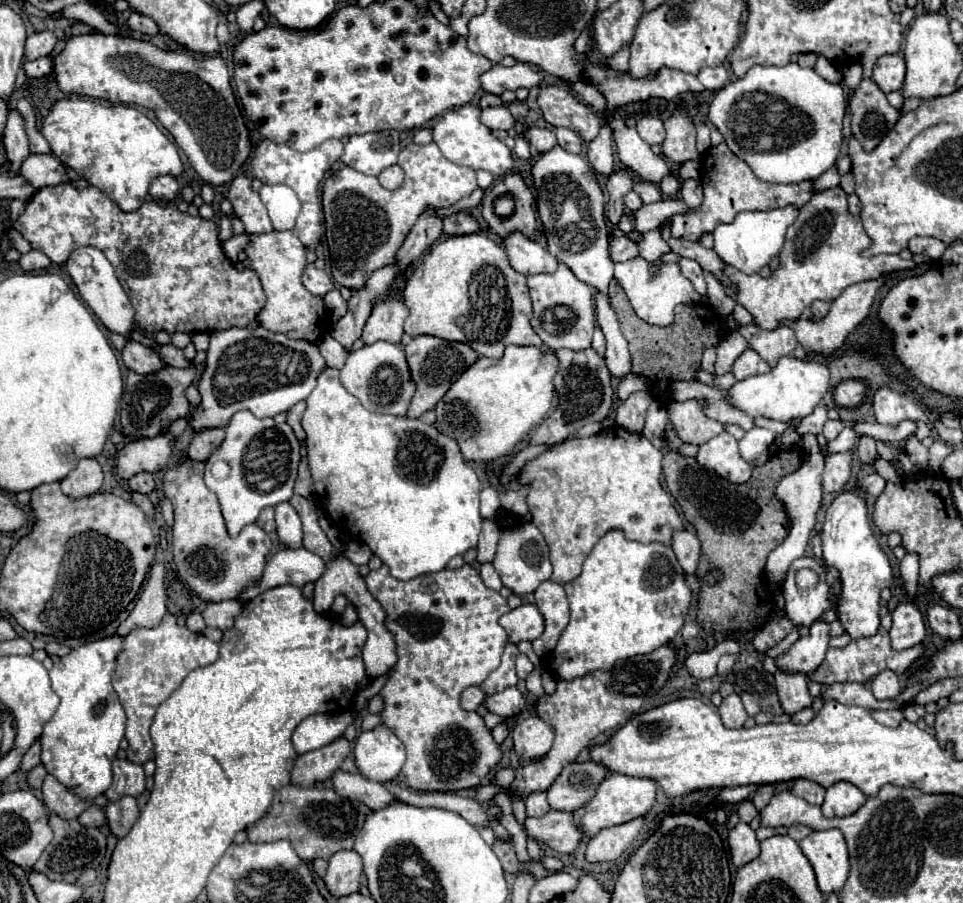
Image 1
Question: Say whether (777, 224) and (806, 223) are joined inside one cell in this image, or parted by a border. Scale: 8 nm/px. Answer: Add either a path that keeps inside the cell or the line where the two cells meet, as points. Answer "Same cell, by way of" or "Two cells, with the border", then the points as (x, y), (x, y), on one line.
Two cells, with the border (780, 257), (781, 250), (784, 248), (787, 228), (791, 224), (793, 224), (793, 222), (797, 219), (800, 209)

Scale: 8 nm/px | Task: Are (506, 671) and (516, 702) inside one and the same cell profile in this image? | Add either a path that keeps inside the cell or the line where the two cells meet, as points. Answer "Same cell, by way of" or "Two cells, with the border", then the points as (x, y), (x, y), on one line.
Two cells, with the border (486, 695), (496, 694), (497, 692), (502, 692), (503, 690), (505, 690), (505, 688), (516, 686)

